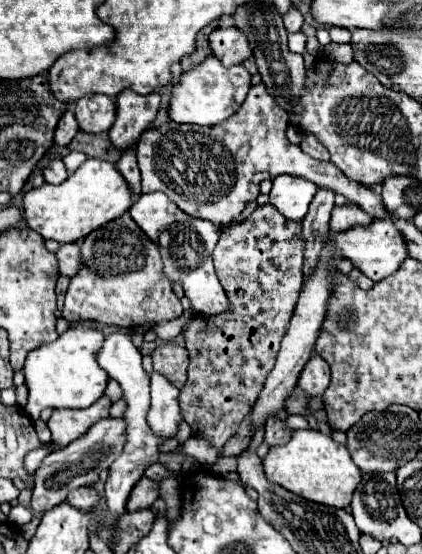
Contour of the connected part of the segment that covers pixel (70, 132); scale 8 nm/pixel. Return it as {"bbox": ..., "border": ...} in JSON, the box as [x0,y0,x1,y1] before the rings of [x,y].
{"bbox":[55,110,79,146],"border":[[[65,110],[59,124],[57,124],[57,130],[55,130],[55,142],[59,146],[67,146],[77,132],[79,132],[79,126],[77,126],[77,120],[75,120],[73,112]]]}

